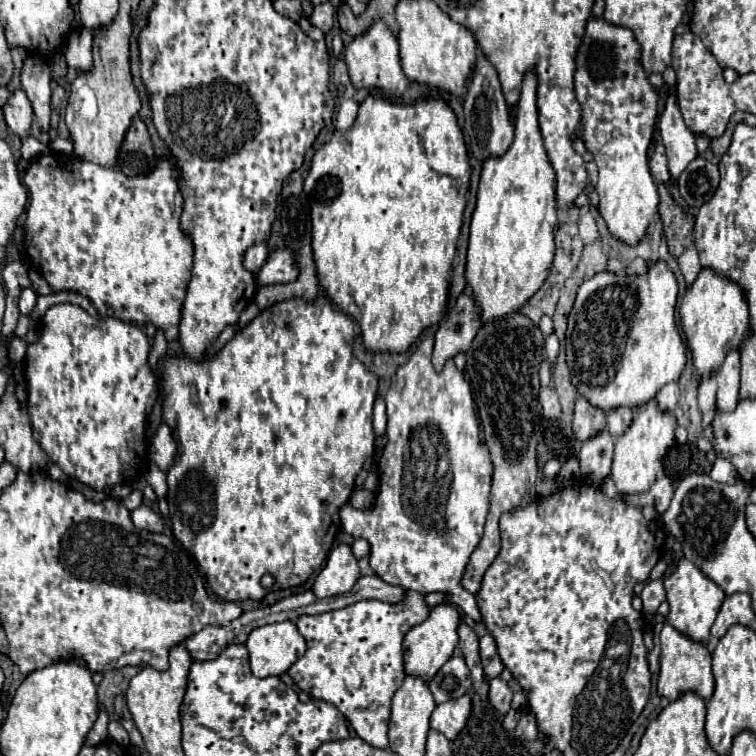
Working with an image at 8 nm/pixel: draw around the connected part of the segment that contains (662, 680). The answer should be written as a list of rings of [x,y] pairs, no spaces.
[[[665,624],[661,632],[661,672],[659,672],[659,682],[657,682],[657,692],[659,696],[665,696],[669,702],[677,700],[685,692],[695,692],[703,700],[709,700],[713,694],[713,672],[711,672],[711,654],[709,650],[683,636],[677,632],[673,626]]]

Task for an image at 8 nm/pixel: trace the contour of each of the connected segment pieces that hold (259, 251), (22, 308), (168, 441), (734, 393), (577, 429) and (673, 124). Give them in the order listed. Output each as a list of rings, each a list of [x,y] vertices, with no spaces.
[[[253,244],[251,248],[247,248],[247,252],[245,252],[245,256],[243,256],[243,266],[245,266],[249,272],[257,274],[259,268],[263,266],[263,262],[267,260],[267,254],[269,254],[267,244]]]
[[[23,290],[19,296],[19,312],[29,314],[35,306],[35,300],[37,300],[37,294],[33,290]]]
[[[161,424],[153,442],[151,442],[151,460],[163,472],[167,472],[175,460],[175,452],[177,452],[177,442],[173,438],[173,432],[167,424]]]
[[[731,350],[723,366],[715,372],[717,378],[717,410],[731,412],[739,402],[739,352]]]
[[[585,398],[575,400],[575,414],[573,414],[573,432],[579,440],[589,440],[605,430],[607,418],[601,408],[591,406]]]
[[[669,96],[665,104],[663,116],[659,120],[659,132],[667,148],[669,174],[673,180],[677,180],[679,174],[687,168],[687,164],[697,158],[697,148],[695,134],[685,126],[675,96]]]

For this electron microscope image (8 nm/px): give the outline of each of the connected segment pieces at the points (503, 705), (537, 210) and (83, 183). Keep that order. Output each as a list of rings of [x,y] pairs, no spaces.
[[[493,678],[493,680],[489,682],[489,702],[491,702],[491,706],[493,706],[499,714],[507,714],[507,712],[509,712],[509,708],[511,708],[511,696],[513,696],[513,692],[511,692],[511,688],[507,686],[505,680]]]
[[[527,74],[521,88],[521,100],[517,104],[515,118],[515,140],[511,148],[501,158],[489,158],[483,164],[477,206],[471,216],[471,234],[469,234],[469,250],[467,250],[467,268],[465,278],[467,286],[471,286],[471,296],[475,296],[475,304],[479,304],[479,318],[483,324],[487,320],[501,320],[517,312],[527,300],[541,288],[545,282],[553,254],[555,240],[553,232],[557,226],[557,204],[555,204],[555,172],[547,158],[543,136],[537,122],[537,78],[535,74]]]
[[[45,152],[39,158],[35,158],[35,162],[29,166],[23,182],[25,182],[25,186],[29,190],[29,198],[31,198],[29,206],[27,206],[25,220],[24,245],[26,254],[31,260],[32,266],[45,276],[49,286],[55,292],[75,290],[75,292],[91,298],[91,302],[97,306],[97,310],[103,318],[115,316],[115,318],[125,320],[125,322],[153,324],[157,330],[161,330],[165,334],[167,342],[173,342],[179,334],[179,308],[183,308],[183,296],[187,292],[187,280],[191,278],[191,264],[193,264],[191,236],[187,232],[183,232],[181,224],[179,224],[179,218],[183,214],[183,192],[181,192],[181,172],[179,172],[173,156],[165,154],[165,156],[157,158],[157,164],[149,174],[126,176],[117,168],[99,166],[99,164],[93,164],[87,160],[75,162],[73,156],[61,156],[61,154]]]

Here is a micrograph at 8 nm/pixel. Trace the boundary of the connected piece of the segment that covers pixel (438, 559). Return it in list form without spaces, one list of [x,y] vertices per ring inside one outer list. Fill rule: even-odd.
[[[423,338],[417,344],[417,350],[413,352],[413,356],[409,358],[407,364],[403,364],[397,374],[395,374],[395,382],[391,384],[391,388],[385,394],[385,404],[387,404],[387,444],[383,448],[383,456],[379,460],[379,492],[375,498],[375,508],[373,510],[357,510],[353,508],[349,502],[343,504],[343,508],[339,510],[341,516],[341,526],[347,534],[351,534],[353,538],[365,538],[371,542],[371,568],[375,570],[375,574],[379,578],[383,578],[385,582],[393,584],[393,586],[403,586],[407,590],[417,590],[421,594],[429,594],[429,592],[447,592],[449,600],[459,604],[467,616],[471,616],[473,620],[481,620],[475,596],[471,592],[467,592],[463,586],[459,586],[459,580],[465,572],[467,560],[471,556],[471,552],[477,548],[481,536],[483,536],[483,524],[485,524],[485,516],[489,510],[489,488],[491,488],[491,474],[493,474],[493,464],[487,452],[487,446],[481,442],[479,438],[479,420],[477,420],[477,410],[475,410],[475,402],[469,382],[465,380],[463,372],[459,372],[453,364],[453,360],[447,360],[445,368],[441,372],[435,372],[433,364],[431,364],[431,350],[433,350],[433,338]]]

